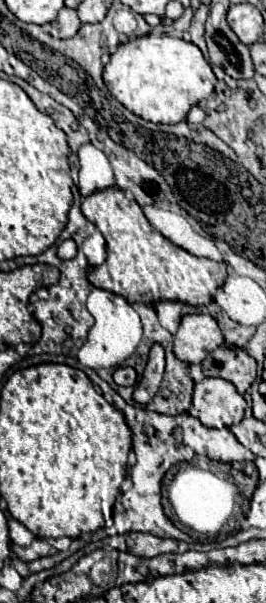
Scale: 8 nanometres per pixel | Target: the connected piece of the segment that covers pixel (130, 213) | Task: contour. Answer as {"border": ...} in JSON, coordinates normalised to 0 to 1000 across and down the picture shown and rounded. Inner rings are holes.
{"border":[[[440,310],[365,317],[312,330],[305,353],[342,367],[402,400],[402,430],[387,439],[335,446],[335,469],[470,493],[485,502],[575,506],[598,499],[680,499],[756,509],[801,499],[831,469],[853,459],[853,439],[793,430],[756,430],[658,410],[620,396],[538,357],[515,333],[485,333]]]}

